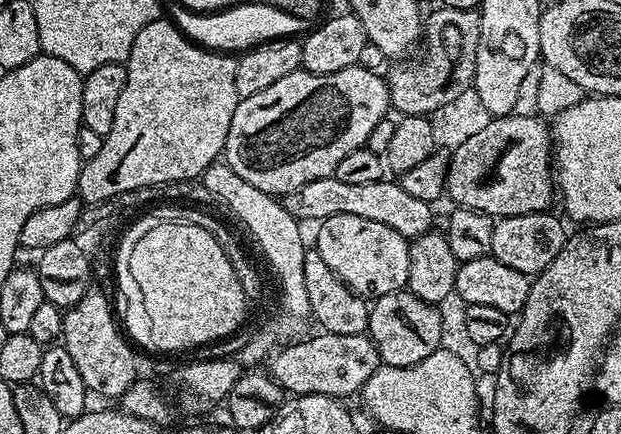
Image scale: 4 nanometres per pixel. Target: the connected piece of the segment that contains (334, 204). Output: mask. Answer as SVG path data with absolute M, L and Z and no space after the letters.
M333 176L312 180L304 184L301 190L289 195L284 205L299 219L323 219L328 216L343 214L344 216L364 216L364 220L376 220L376 224L388 224L400 236L407 240L420 237L435 225L431 203L419 200L404 192L404 188L397 181L383 180L372 184L344 184L344 180L336 180Z

